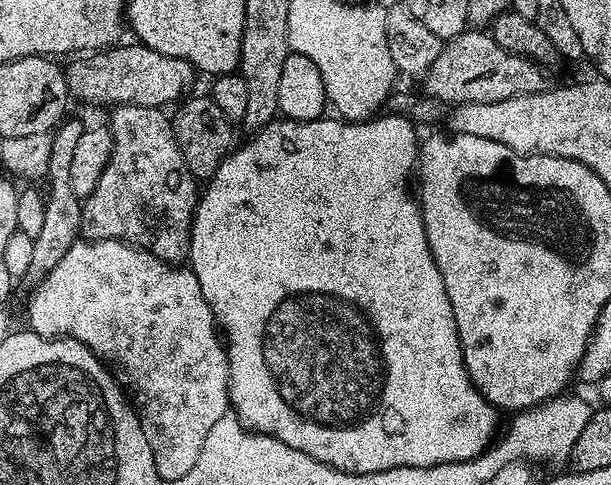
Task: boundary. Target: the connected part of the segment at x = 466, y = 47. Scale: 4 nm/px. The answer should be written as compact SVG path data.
M466 28L459 36L448 39L442 45L435 64L431 64L431 68L423 76L424 93L446 104L491 104L509 100L511 96L525 96L531 92L550 89L551 81L545 75L548 74L546 67L523 56L515 56L515 52L507 52L507 48L499 48L492 33L485 31L484 34L481 30L484 29Z

